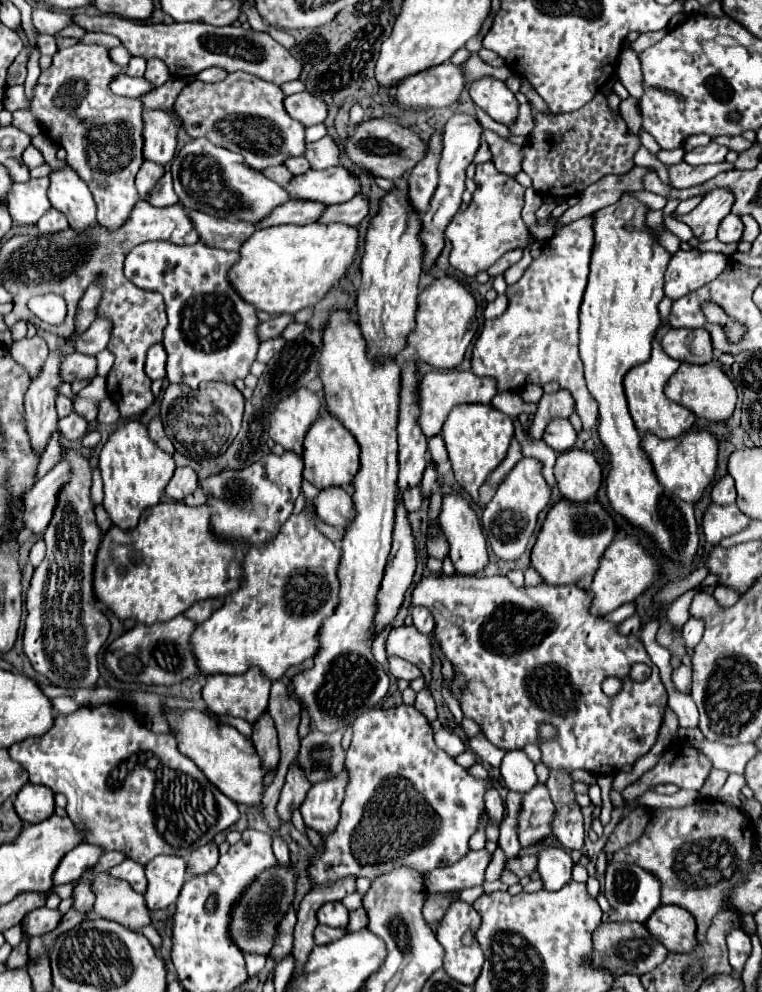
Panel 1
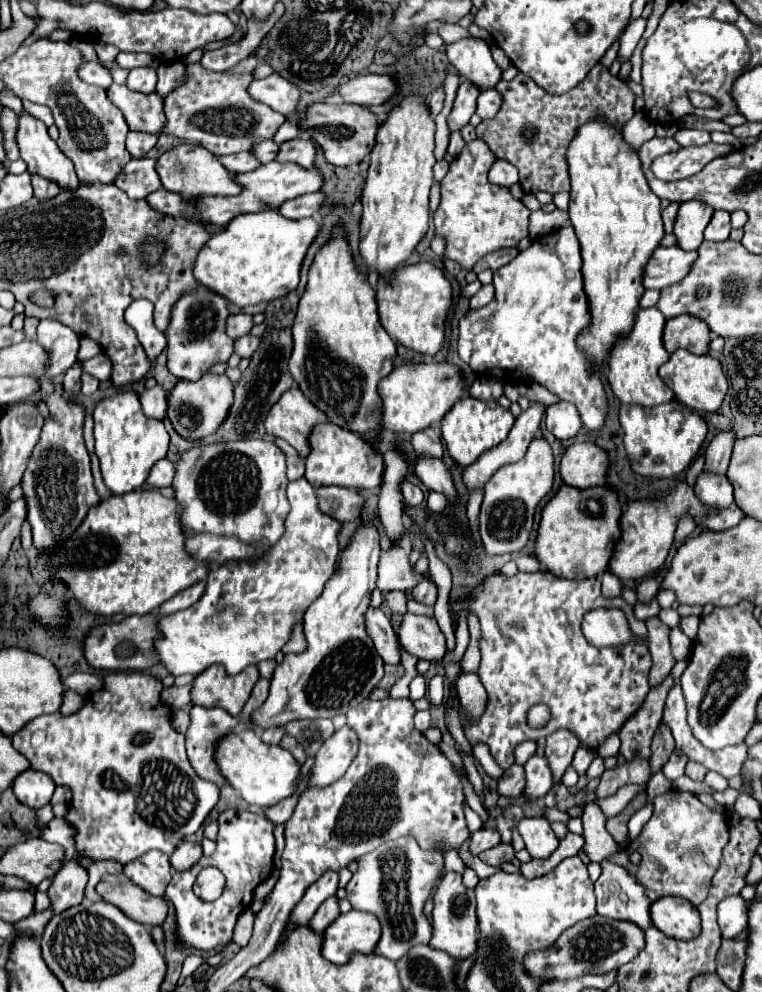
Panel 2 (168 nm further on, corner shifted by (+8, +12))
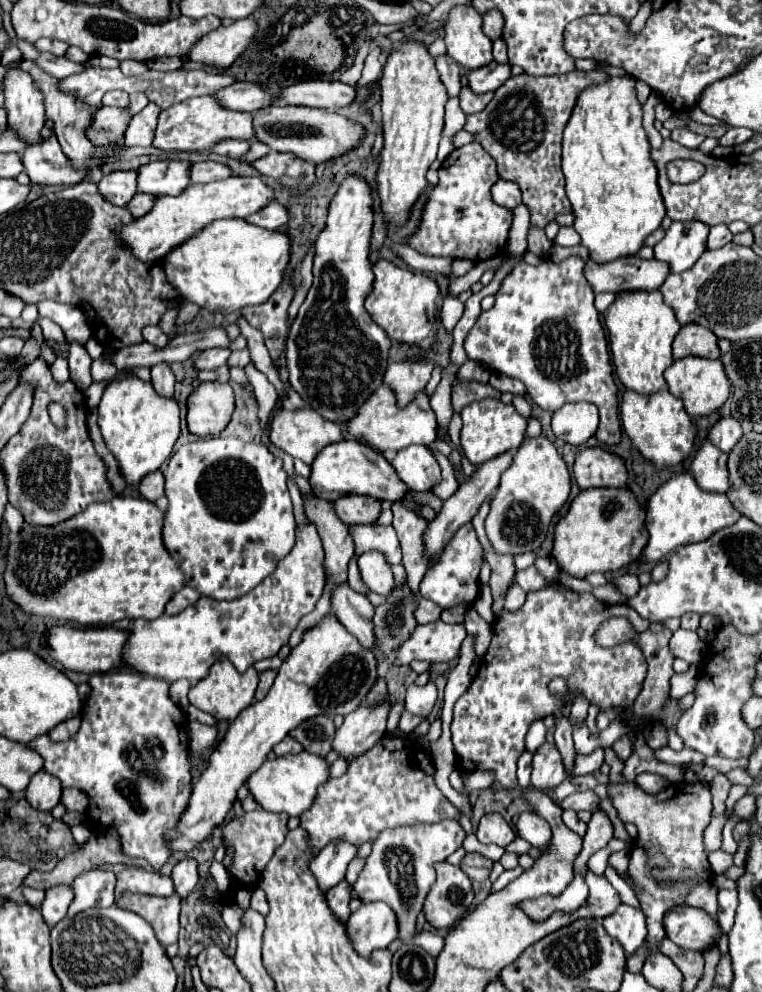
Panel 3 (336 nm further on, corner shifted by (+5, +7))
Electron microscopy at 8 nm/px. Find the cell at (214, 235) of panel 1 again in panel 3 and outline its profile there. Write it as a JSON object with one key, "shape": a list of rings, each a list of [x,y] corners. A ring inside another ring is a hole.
{"shape":[[[138,193],[138,195],[128,203],[128,209],[132,211],[134,217],[144,217],[146,213],[152,211],[156,199],[158,199],[156,195],[150,195],[150,193]]]}

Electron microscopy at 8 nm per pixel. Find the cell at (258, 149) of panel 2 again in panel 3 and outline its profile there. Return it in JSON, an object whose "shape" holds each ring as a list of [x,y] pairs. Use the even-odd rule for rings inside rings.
{"shape":[[[226,141],[224,145],[218,145],[214,149],[214,153],[226,157],[226,159],[234,159],[234,161],[242,161],[242,157],[250,151],[250,143],[248,141]]]}

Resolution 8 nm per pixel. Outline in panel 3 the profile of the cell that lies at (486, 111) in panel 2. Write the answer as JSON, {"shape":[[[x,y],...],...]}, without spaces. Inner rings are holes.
{"shape":[[[464,87],[460,91],[460,107],[466,115],[472,115],[472,113],[480,113],[486,109],[486,105],[492,101],[492,93],[486,93],[486,97],[476,97],[468,87]]]}

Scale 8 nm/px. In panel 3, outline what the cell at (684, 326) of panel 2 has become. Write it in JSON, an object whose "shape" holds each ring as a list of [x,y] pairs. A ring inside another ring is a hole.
{"shape":[[[688,323],[674,337],[674,345],[672,345],[674,359],[682,359],[688,355],[696,355],[704,359],[720,359],[720,349],[716,341],[718,339],[712,335],[712,331],[704,329],[702,325]]]}

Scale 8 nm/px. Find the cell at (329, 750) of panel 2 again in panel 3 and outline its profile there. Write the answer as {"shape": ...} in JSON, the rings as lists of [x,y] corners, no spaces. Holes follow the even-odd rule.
{"shape":[[[388,705],[358,707],[344,717],[342,727],[336,731],[332,749],[346,761],[364,755],[386,733]]]}

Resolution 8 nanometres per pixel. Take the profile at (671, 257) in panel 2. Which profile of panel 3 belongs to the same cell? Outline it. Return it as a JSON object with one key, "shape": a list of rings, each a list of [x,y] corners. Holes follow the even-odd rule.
{"shape":[[[624,257],[620,261],[610,261],[606,265],[588,261],[584,267],[584,277],[592,285],[594,293],[656,291],[664,285],[668,275],[668,263],[640,257]]]}

